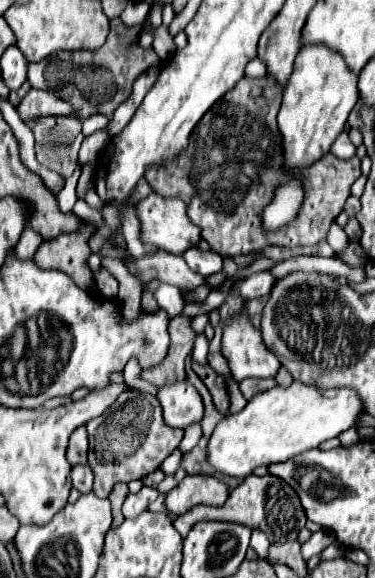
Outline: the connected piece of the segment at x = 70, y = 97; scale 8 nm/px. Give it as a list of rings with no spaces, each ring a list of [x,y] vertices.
[[[118,17],[110,23],[110,35],[106,43],[96,51],[58,51],[38,63],[28,65],[28,81],[32,87],[50,91],[58,99],[72,103],[78,119],[86,119],[94,113],[112,115],[120,103],[132,93],[134,79],[150,65],[158,63],[154,51],[146,51],[138,45],[138,27],[126,27]]]

